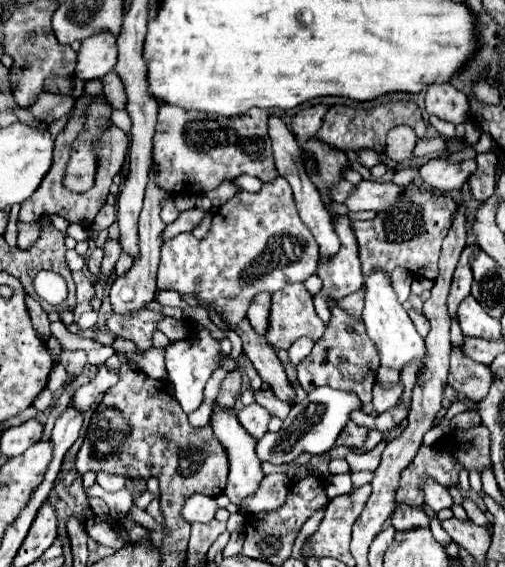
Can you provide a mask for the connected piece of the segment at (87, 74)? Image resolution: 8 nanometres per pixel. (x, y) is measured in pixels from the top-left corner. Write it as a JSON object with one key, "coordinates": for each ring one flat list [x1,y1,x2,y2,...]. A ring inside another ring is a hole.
{"coordinates":[[110,32,90,36,82,40,82,48,78,52,76,76,83,81,102,78,114,69,117,63,117,38,112,38]]}

